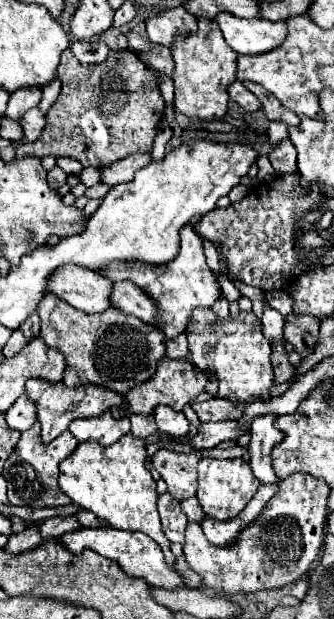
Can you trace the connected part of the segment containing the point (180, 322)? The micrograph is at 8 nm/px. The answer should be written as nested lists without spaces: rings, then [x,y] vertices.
[[[186,224],[180,232],[180,252],[170,264],[110,264],[106,272],[100,272],[102,276],[108,276],[108,280],[128,280],[134,282],[138,288],[146,288],[148,296],[156,302],[158,314],[156,314],[156,326],[166,334],[166,338],[176,338],[186,330],[186,324],[190,320],[190,314],[194,308],[210,308],[220,298],[218,282],[214,280],[212,270],[206,266],[206,258],[202,252],[202,240],[196,236],[194,228]]]

